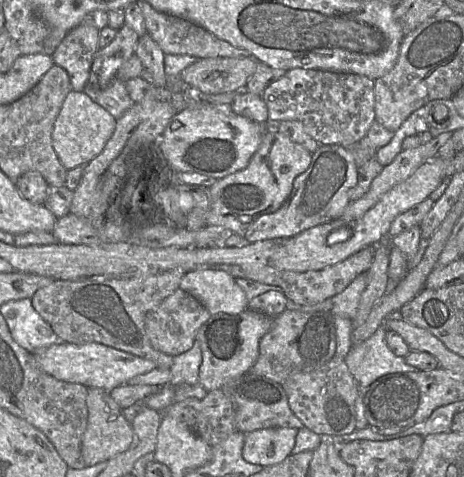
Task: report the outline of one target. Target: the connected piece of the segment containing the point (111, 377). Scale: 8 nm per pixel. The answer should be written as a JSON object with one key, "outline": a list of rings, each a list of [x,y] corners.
{"outline":[[[95,342],[85,344],[53,344],[32,354],[34,354],[41,369],[58,380],[82,384],[88,388],[102,388],[107,391],[127,384],[134,376],[157,368],[152,360]]]}

